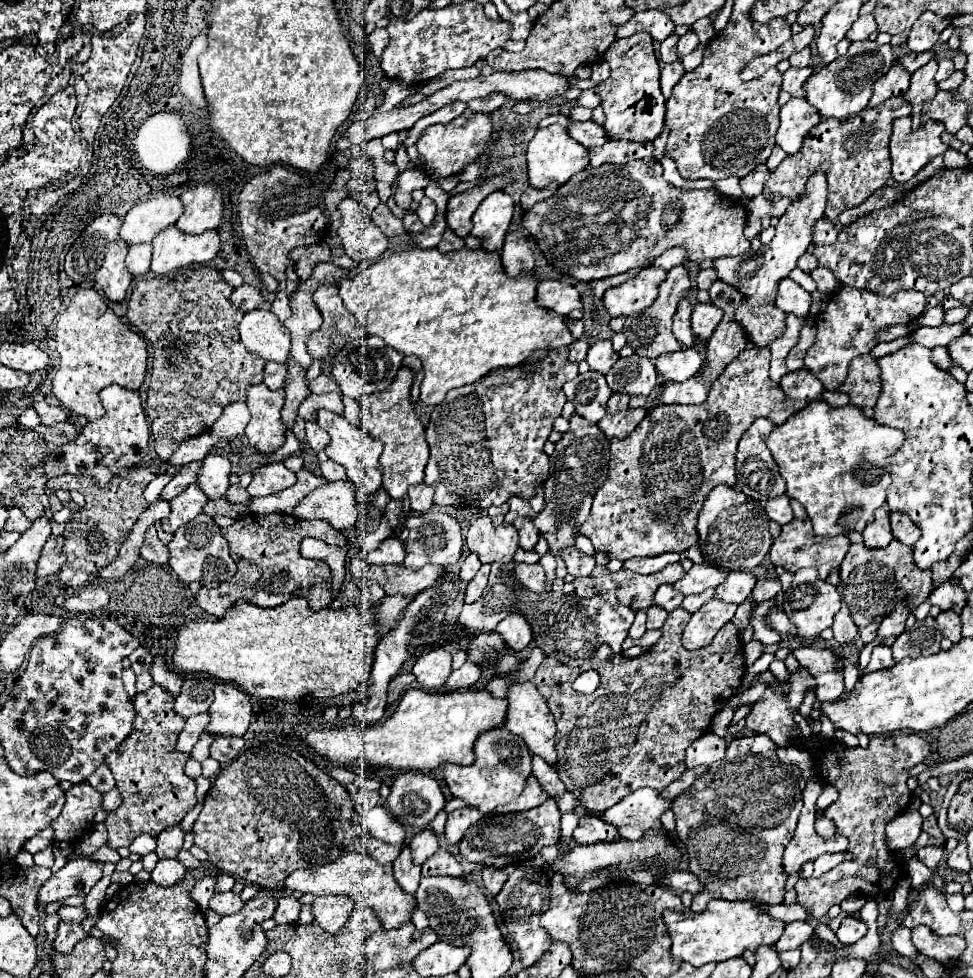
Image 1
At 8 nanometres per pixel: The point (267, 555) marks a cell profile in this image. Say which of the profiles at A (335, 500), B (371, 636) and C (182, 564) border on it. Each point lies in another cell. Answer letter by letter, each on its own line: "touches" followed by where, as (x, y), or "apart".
A: touches (318, 518)
B: touches (273, 607)
C: touches (231, 558)

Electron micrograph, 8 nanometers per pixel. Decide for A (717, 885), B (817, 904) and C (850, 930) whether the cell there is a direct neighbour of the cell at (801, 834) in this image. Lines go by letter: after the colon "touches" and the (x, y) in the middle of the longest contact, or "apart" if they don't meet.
A: touches (791, 835)
B: touches (845, 838)
C: apart

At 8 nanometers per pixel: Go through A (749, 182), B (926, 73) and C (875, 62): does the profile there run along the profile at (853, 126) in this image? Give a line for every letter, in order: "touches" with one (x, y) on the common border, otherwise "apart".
A: touches (767, 179)
B: touches (910, 101)
C: touches (846, 120)

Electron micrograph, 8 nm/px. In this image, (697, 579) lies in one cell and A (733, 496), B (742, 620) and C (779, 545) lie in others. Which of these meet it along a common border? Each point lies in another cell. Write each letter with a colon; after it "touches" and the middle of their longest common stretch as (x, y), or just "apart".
A: touches (715, 566)
B: apart
C: apart

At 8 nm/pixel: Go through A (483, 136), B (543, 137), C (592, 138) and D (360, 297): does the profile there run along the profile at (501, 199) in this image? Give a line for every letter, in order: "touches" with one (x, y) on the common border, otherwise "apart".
A: apart
B: apart
C: apart
D: touches (488, 250)

